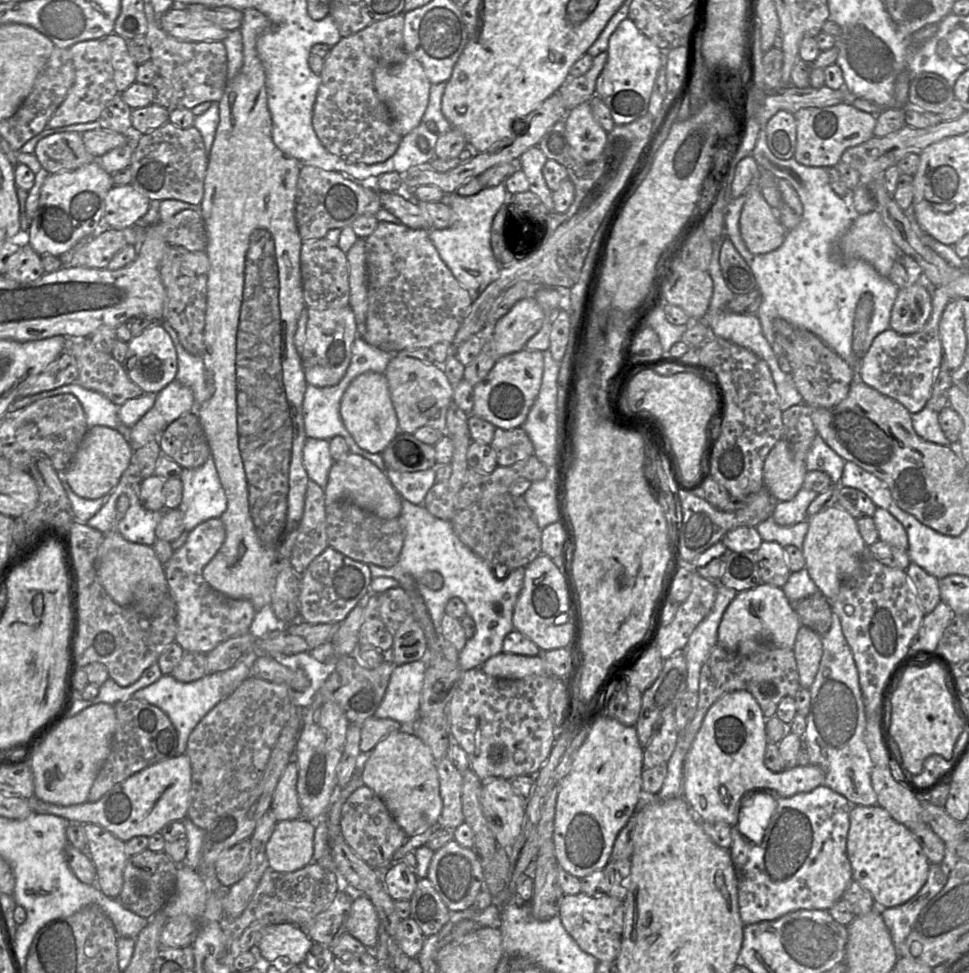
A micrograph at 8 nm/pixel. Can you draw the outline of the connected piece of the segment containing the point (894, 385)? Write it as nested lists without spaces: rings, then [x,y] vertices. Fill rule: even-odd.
[[[945,287],[932,288],[932,313],[923,329],[908,335],[898,334],[892,329],[878,334],[861,359],[858,378],[869,387],[902,404],[911,414],[926,407],[936,371],[943,359],[939,322],[950,300],[950,294]]]

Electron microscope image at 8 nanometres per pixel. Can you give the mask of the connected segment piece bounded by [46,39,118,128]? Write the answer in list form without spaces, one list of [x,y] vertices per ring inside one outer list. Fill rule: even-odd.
[[[104,39],[78,42],[68,49],[75,69],[75,80],[65,99],[49,119],[46,128],[96,121],[106,105],[118,94],[110,50]]]

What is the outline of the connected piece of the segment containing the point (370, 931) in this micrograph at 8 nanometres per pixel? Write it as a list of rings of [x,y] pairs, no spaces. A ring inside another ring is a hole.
[[[355,893],[347,920],[347,932],[372,951],[378,941],[380,919],[368,897]]]

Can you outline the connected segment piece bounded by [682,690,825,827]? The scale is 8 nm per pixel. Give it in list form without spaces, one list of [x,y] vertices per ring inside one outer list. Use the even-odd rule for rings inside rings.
[[[745,690],[727,693],[710,707],[683,765],[682,796],[700,820],[724,821],[732,827],[737,823],[743,803],[756,792],[767,791],[791,797],[824,785],[825,772],[816,765],[797,766],[781,772],[772,772],[765,766],[764,755],[769,744],[766,721],[754,696]]]

